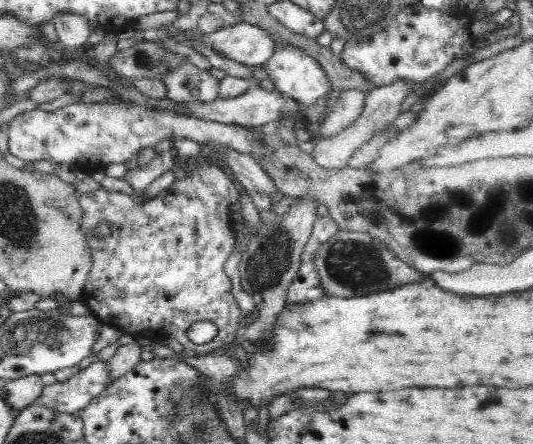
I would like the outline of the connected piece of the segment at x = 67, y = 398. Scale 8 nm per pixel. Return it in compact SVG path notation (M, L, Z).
M97 361L64 382L44 385L37 404L68 414L79 414L84 407L103 392L108 382L107 362Z

